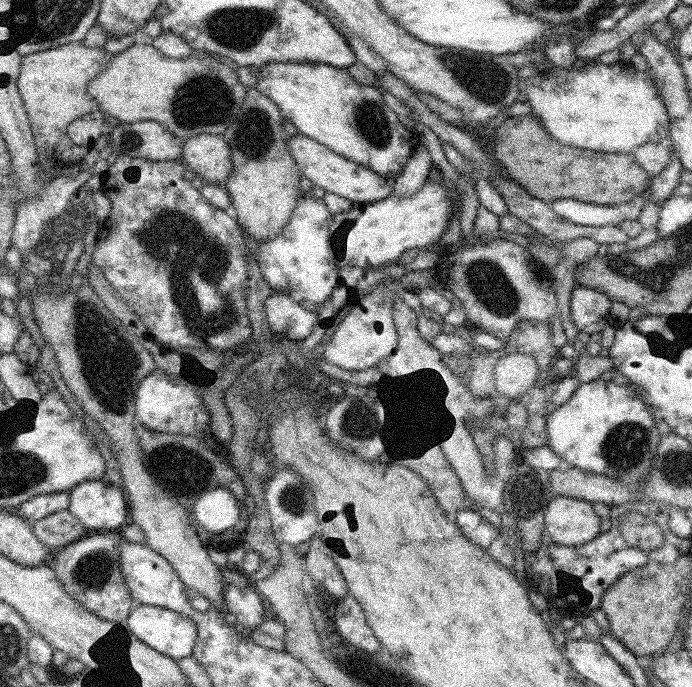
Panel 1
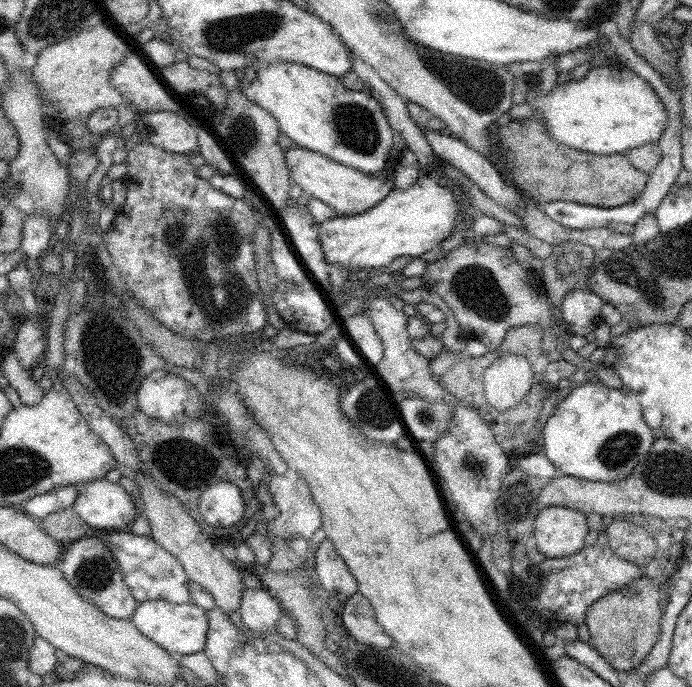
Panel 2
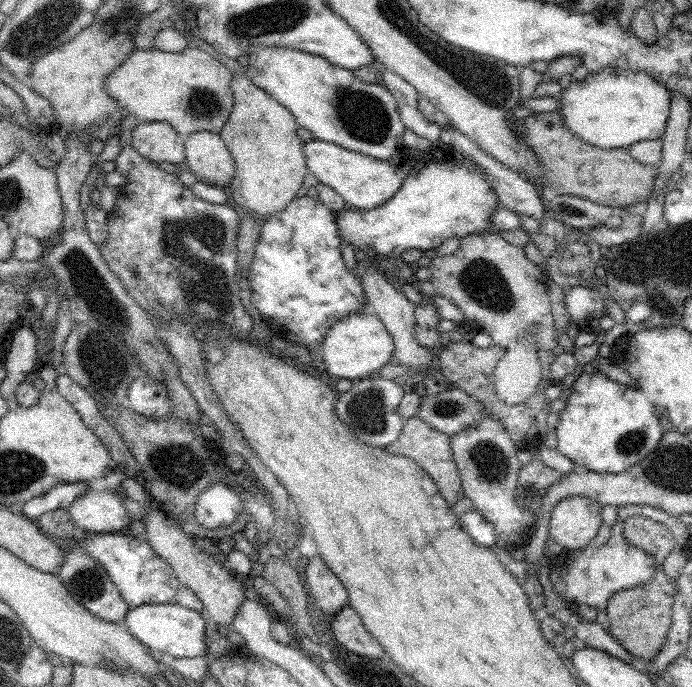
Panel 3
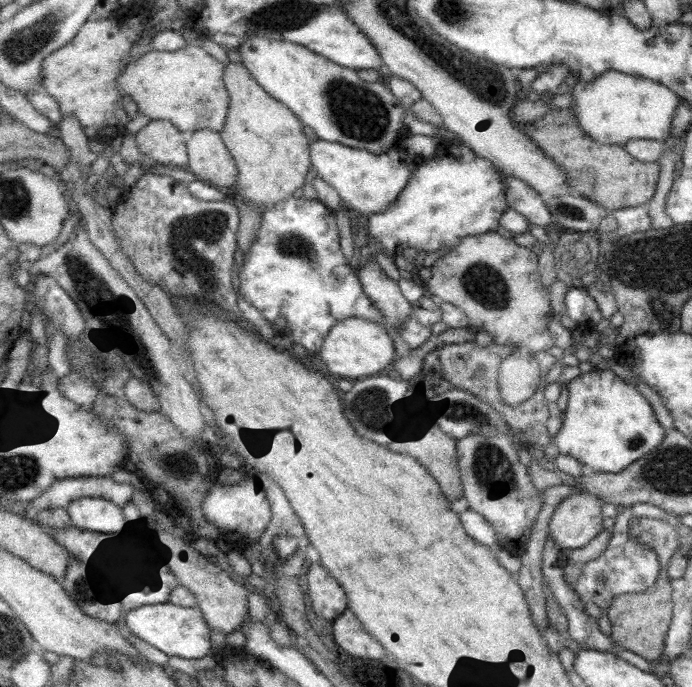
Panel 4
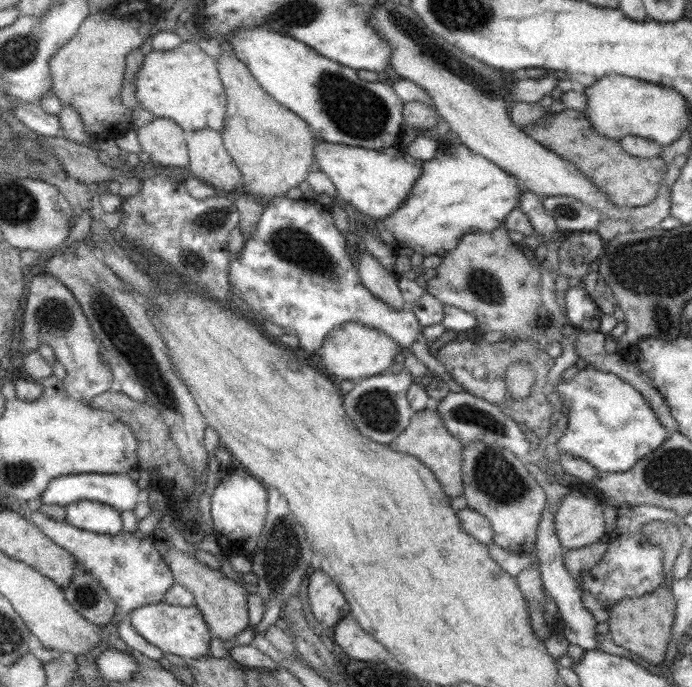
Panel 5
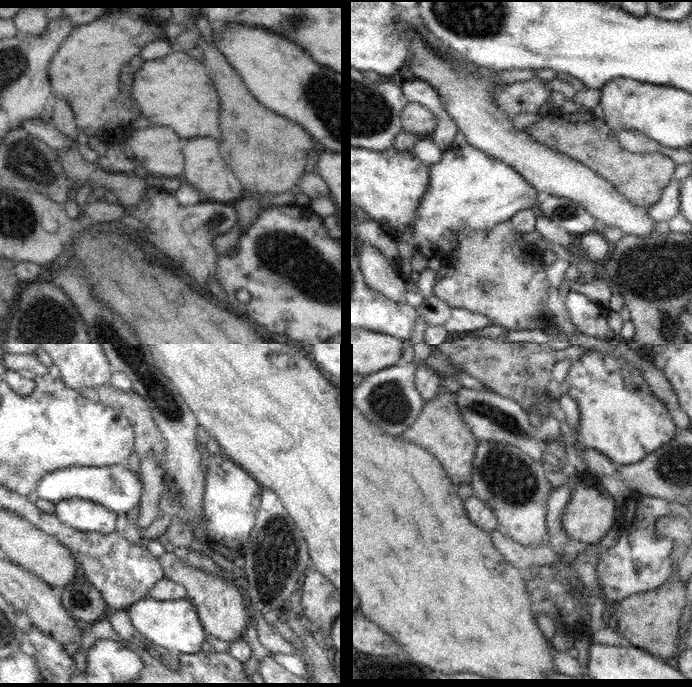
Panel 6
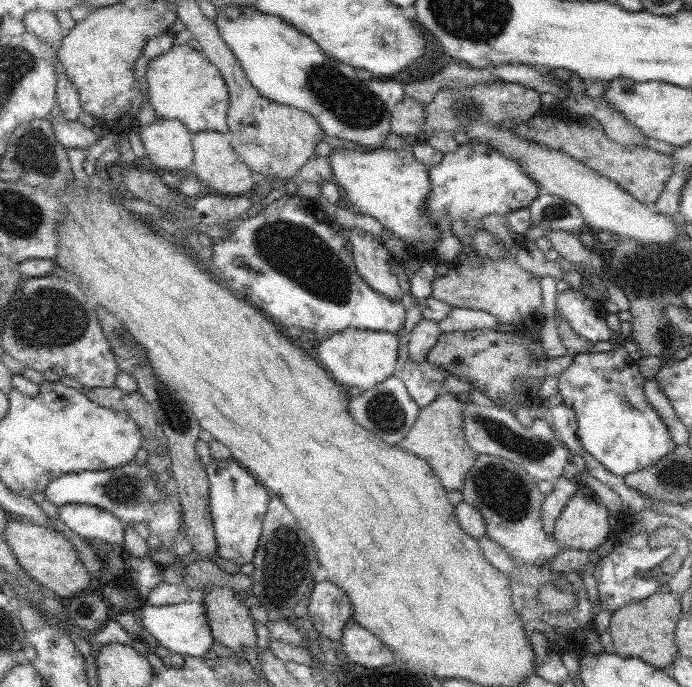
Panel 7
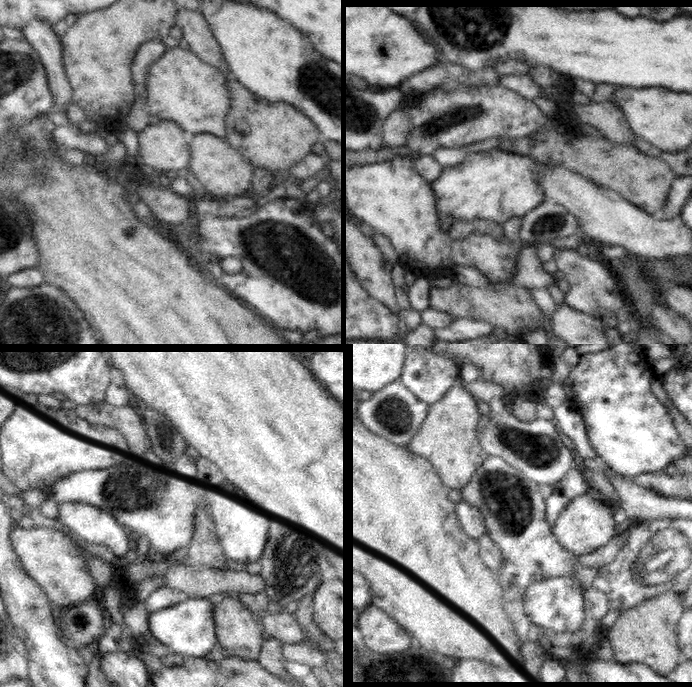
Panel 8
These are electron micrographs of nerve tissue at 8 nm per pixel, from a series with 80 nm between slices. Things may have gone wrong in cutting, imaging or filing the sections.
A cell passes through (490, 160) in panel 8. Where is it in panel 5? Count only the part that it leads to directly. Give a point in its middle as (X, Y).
(459, 193)

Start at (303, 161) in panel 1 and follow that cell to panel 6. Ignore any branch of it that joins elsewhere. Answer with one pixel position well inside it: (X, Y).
(387, 185)

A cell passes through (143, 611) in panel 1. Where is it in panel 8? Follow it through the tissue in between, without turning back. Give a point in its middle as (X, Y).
(187, 627)

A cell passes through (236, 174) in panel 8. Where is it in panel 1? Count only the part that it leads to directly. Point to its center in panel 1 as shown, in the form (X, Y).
(208, 155)

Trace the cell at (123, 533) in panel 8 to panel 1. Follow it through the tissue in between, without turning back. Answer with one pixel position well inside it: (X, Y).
(99, 507)

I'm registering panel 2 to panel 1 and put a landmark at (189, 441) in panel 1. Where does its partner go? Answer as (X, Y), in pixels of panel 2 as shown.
(196, 436)

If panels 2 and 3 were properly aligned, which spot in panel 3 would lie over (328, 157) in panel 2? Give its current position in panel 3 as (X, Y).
(340, 149)

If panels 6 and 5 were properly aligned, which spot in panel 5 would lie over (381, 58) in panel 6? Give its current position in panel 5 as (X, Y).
(377, 57)

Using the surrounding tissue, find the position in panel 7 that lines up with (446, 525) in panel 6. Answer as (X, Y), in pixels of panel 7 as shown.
(439, 533)

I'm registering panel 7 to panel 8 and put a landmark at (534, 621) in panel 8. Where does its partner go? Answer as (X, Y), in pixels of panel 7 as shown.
(534, 615)

